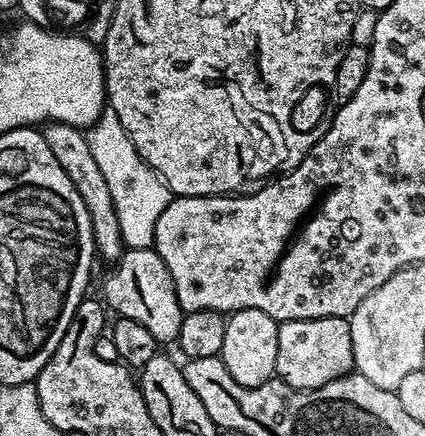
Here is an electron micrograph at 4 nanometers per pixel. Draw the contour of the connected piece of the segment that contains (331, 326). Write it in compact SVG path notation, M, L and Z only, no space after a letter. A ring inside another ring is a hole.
M321 317L279 323L275 374L297 389L317 389L352 374L355 366L351 324L341 317Z

